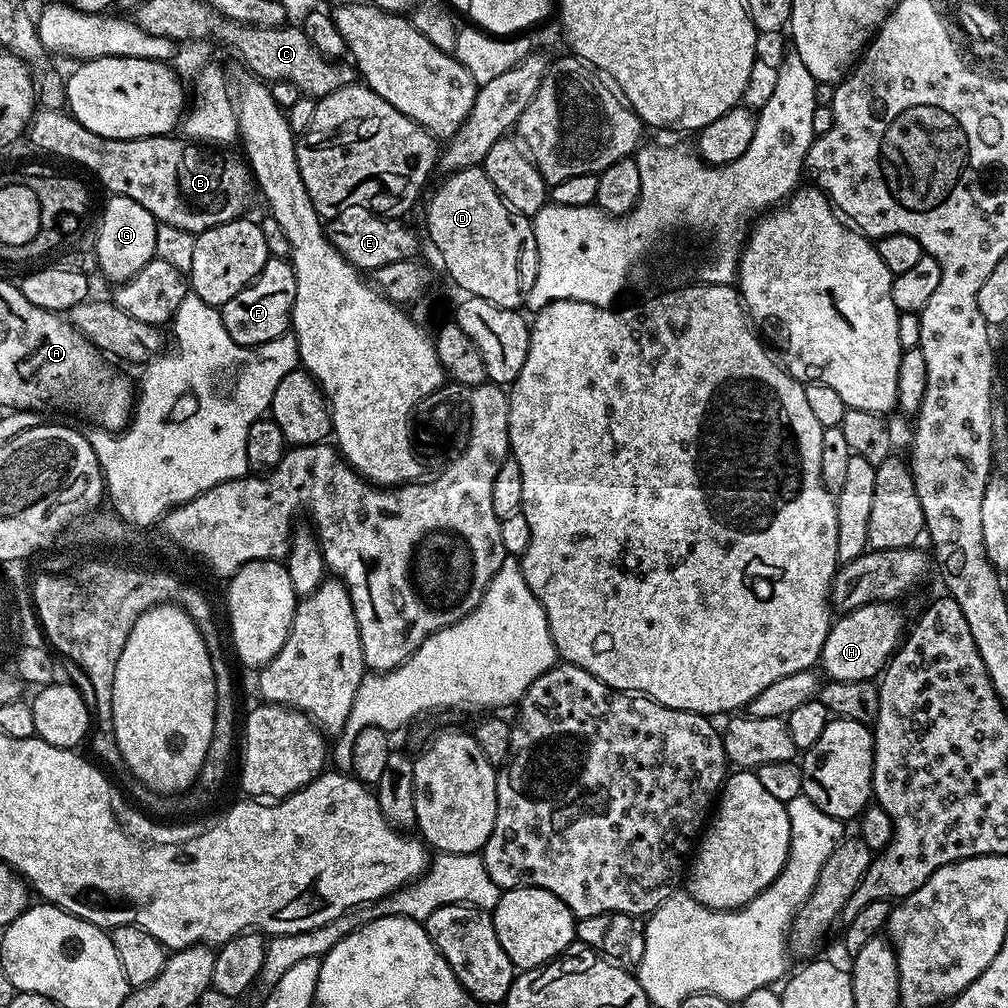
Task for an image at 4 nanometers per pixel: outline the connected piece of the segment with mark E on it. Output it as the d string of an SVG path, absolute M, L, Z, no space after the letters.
M350 206L331 217L326 224L329 242L345 256L349 264L361 270L375 270L390 266L390 262L413 259L417 255L416 247L420 244L415 230L403 224L403 219L389 218L384 214L375 216L372 212L375 211L365 206Z

